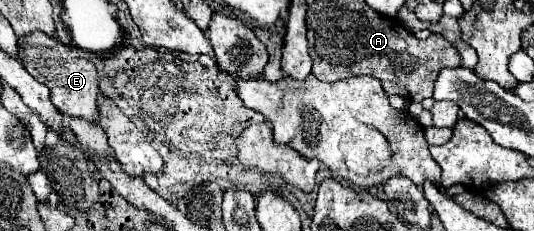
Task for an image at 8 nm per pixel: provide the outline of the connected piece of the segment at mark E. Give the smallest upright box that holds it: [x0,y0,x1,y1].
[19,32,99,122]

